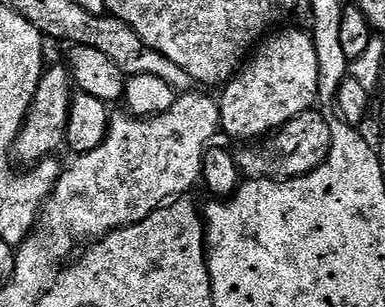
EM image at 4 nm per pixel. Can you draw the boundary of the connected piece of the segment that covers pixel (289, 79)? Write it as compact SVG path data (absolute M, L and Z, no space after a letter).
M292 27L263 41L255 46L236 76L219 90L219 128L228 137L259 139L300 113L306 113L304 101L312 93L312 81L322 81L320 59L318 55L312 57L316 43L305 30Z

